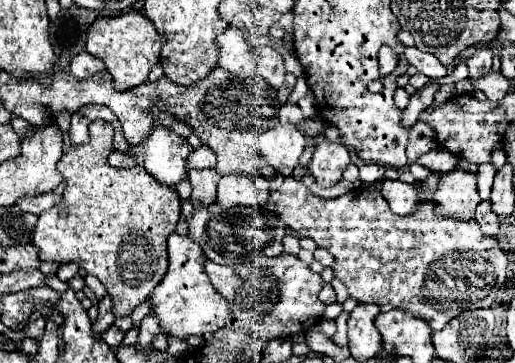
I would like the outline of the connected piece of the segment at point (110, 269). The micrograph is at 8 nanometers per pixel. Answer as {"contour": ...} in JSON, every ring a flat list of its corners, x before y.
{"contour":[[95,120,89,128,87,144,71,144,65,148,61,160,57,162,57,170,63,174,65,190,63,202,43,212,33,230,33,244,39,248,41,260,51,262,77,262,89,274,97,276,105,286,107,294,113,298,115,314,131,314,135,306,139,306,155,284,165,276,169,268,167,258,167,238,175,232,175,224,181,216,181,200,173,188,161,186,153,176,143,168,113,168,107,162,107,156,113,152,113,126,105,120]]}

